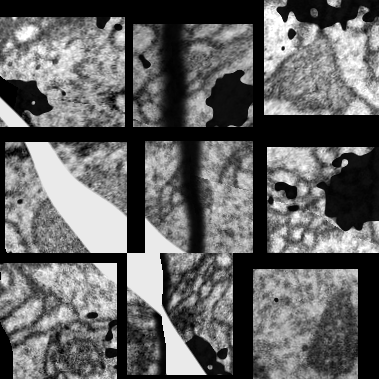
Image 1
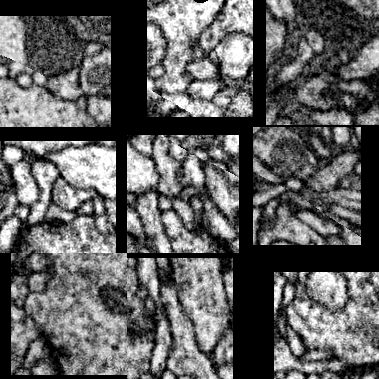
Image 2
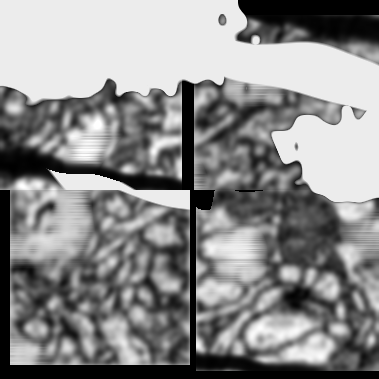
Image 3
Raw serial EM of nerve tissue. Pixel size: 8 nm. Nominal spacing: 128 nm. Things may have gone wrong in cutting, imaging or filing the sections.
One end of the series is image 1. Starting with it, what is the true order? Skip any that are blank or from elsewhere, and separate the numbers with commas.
1, 3, 2

